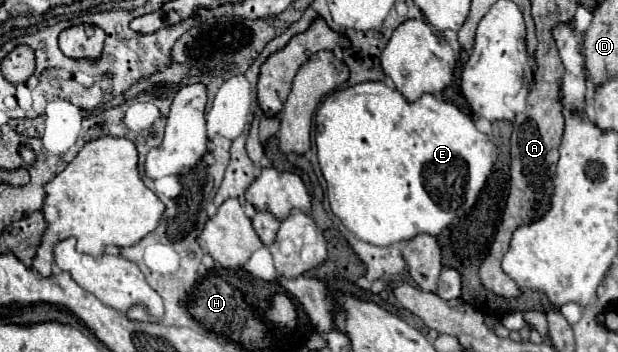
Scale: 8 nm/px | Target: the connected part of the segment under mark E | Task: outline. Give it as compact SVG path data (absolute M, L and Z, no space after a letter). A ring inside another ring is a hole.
M364 82L364 84L356 84L354 88L346 88L340 92L330 94L318 108L316 112L316 148L318 148L318 162L320 162L320 170L326 178L328 184L328 200L330 200L330 208L334 212L334 216L360 240L370 242L374 246L386 246L386 244L396 244L396 242L406 242L412 240L418 234L430 234L430 236L438 236L446 226L450 226L450 222L458 216L460 210L468 210L474 206L480 190L484 188L486 178L492 172L492 142L486 134L482 134L470 116L466 116L460 108L456 108L450 102L444 100L436 100L436 96L432 94L424 94L420 100L416 100L414 104L410 104L408 100L404 100L404 96L394 90L388 88L382 82Z

